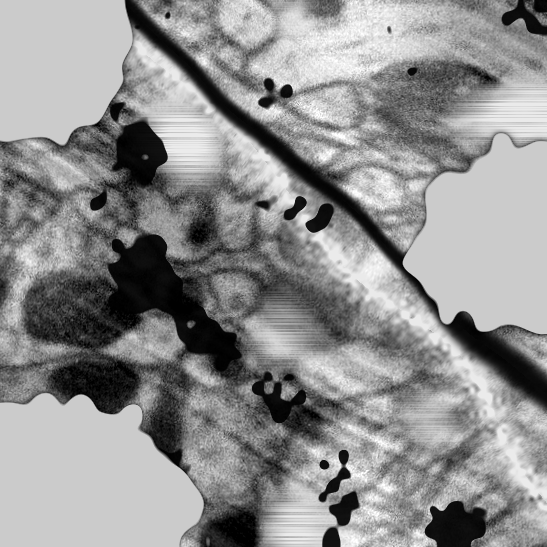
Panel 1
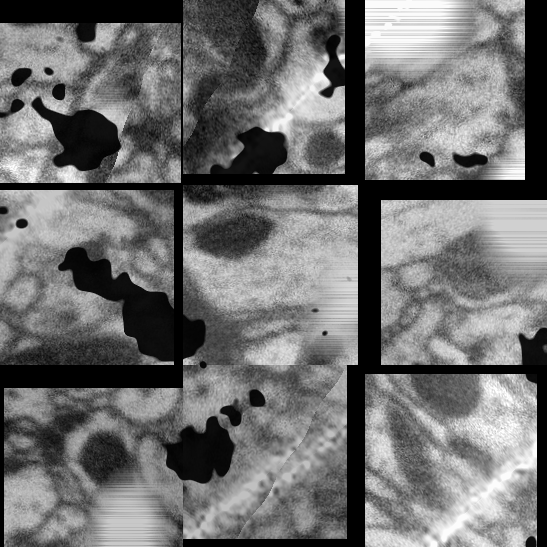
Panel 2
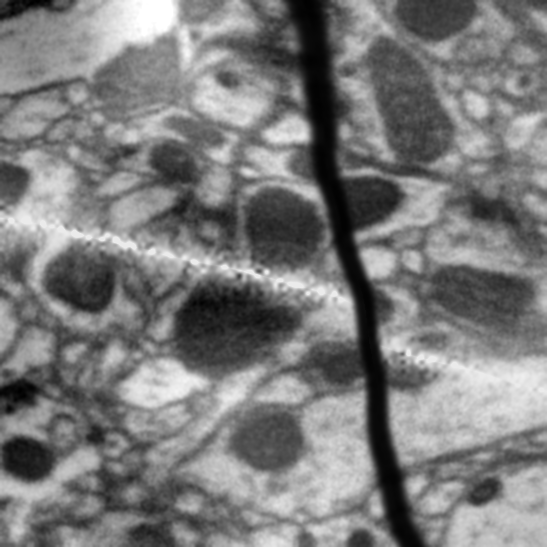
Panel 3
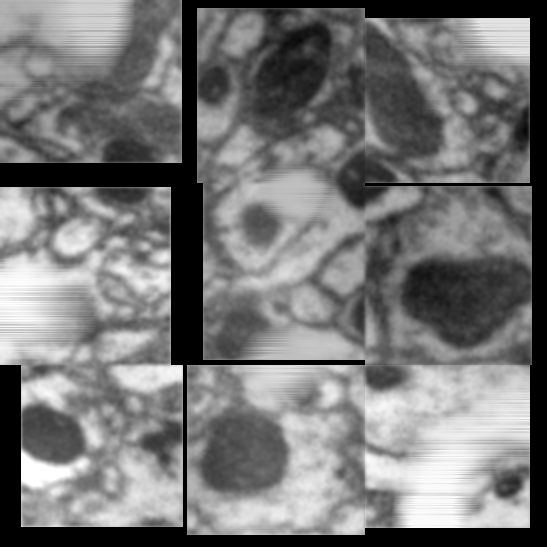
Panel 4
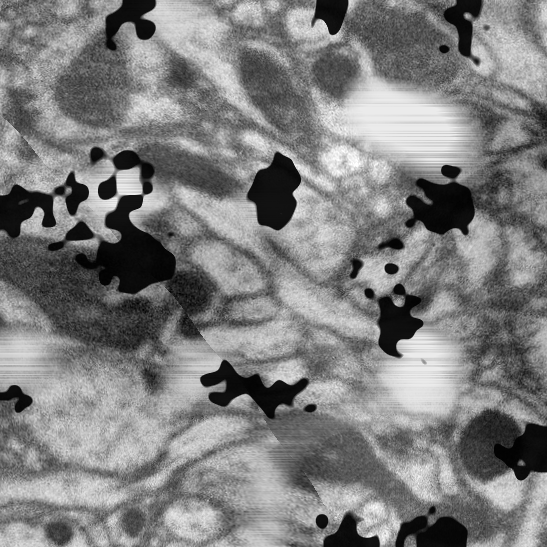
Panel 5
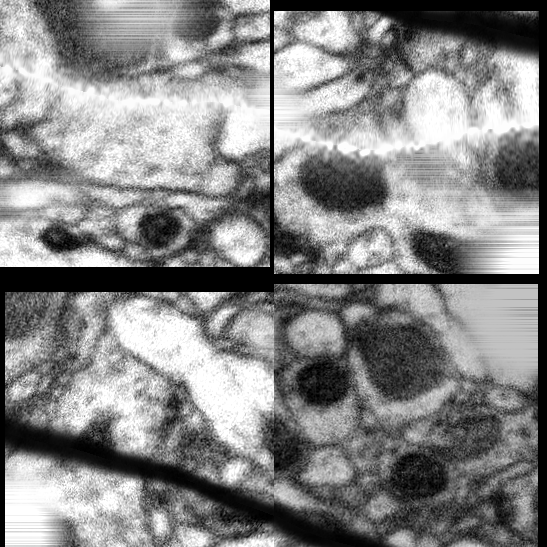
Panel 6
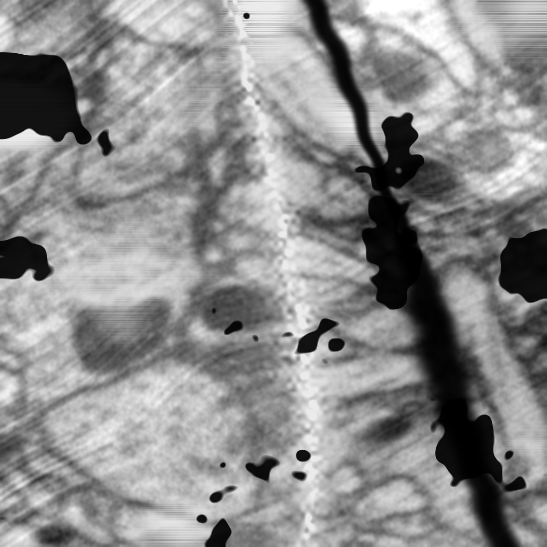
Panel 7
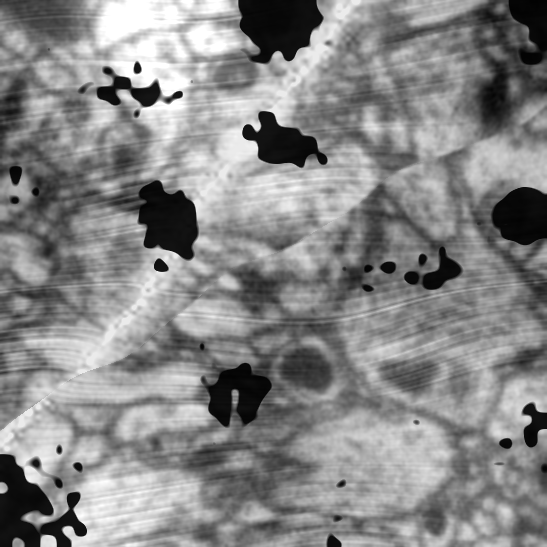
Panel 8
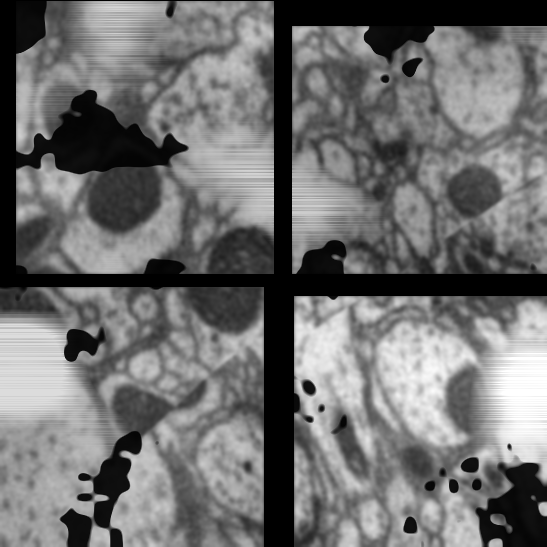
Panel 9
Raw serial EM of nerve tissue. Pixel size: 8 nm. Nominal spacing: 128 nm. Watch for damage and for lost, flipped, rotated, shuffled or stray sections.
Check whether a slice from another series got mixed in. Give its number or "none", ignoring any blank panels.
9

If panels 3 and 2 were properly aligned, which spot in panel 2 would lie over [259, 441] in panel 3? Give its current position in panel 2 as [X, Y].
[386, 119]

